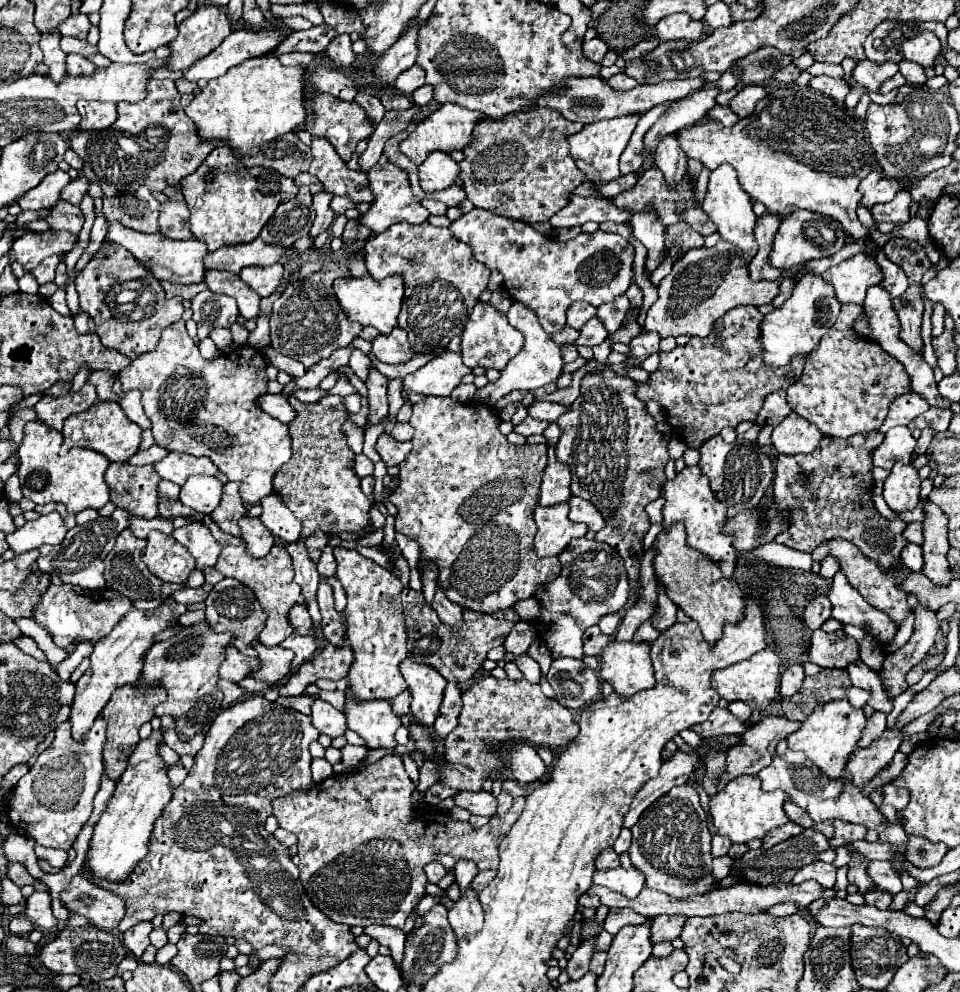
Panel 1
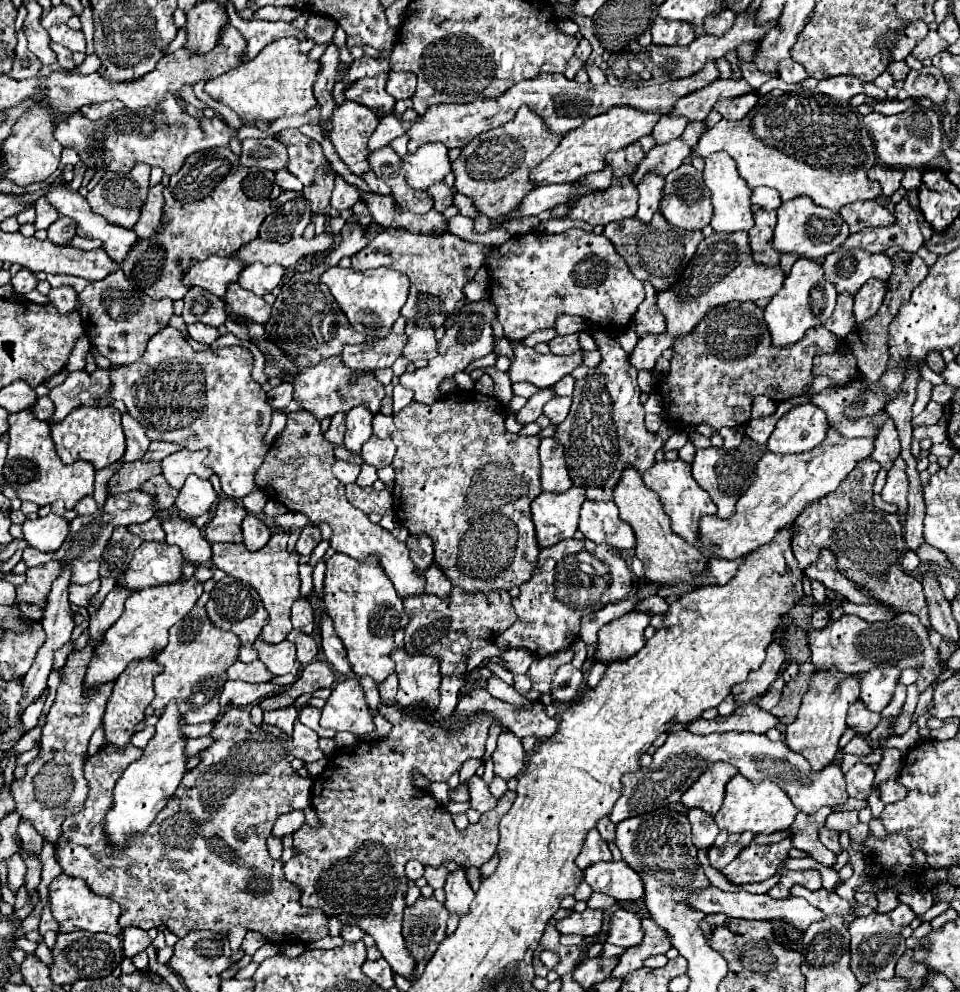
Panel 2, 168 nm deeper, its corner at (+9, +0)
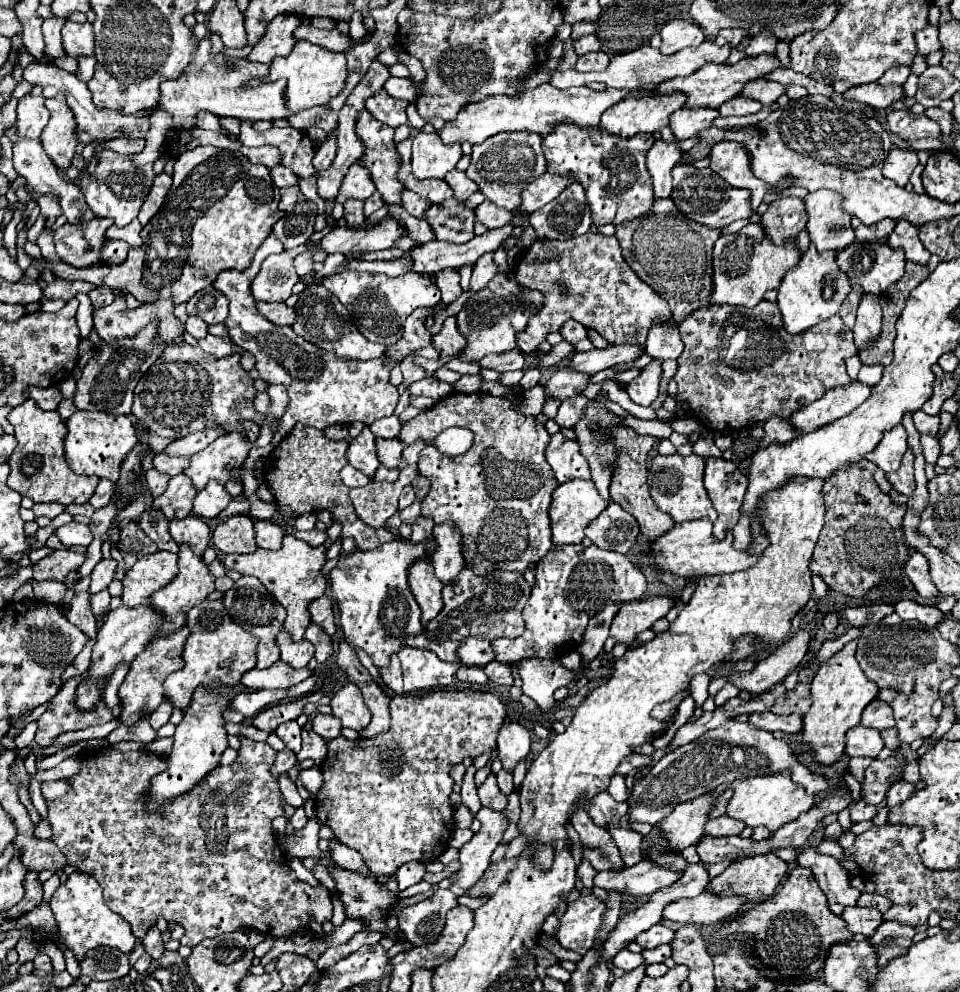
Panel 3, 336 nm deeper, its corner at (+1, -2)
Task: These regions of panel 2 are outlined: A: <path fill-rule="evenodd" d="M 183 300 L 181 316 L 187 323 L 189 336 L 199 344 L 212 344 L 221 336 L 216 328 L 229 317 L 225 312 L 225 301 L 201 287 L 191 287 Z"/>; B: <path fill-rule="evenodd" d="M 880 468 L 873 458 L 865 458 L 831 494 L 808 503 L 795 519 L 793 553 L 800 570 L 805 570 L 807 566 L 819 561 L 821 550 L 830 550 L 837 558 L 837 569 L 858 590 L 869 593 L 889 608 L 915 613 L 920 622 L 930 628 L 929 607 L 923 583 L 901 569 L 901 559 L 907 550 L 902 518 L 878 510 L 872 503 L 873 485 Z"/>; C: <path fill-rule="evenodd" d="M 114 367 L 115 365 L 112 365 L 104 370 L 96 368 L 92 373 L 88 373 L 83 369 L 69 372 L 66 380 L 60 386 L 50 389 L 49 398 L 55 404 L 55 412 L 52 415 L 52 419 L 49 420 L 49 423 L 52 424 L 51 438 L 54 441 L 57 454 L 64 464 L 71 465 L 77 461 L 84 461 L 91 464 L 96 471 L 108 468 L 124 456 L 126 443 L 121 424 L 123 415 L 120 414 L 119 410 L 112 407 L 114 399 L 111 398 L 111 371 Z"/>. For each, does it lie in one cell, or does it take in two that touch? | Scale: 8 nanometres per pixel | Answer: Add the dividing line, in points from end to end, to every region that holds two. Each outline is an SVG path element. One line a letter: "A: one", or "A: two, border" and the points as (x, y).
A: two, border (187, 323), (201, 321), (215, 328)
B: one
C: two, border (111, 405), (106, 407), (79, 405), (52, 424)

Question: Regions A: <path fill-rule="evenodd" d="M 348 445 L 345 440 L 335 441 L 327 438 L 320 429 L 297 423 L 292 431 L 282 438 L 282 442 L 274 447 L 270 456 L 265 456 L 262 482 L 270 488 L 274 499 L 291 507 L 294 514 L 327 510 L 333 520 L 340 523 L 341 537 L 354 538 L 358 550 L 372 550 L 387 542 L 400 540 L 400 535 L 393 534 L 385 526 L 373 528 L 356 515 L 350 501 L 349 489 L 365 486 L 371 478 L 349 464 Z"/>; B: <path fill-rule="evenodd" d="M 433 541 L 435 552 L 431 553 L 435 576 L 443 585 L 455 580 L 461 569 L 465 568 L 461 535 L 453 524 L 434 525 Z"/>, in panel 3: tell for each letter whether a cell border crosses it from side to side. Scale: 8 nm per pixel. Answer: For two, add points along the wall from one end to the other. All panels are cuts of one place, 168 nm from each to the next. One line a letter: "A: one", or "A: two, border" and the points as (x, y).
A: two, border (348, 463), (339, 470), (341, 481), (348, 489)
B: one

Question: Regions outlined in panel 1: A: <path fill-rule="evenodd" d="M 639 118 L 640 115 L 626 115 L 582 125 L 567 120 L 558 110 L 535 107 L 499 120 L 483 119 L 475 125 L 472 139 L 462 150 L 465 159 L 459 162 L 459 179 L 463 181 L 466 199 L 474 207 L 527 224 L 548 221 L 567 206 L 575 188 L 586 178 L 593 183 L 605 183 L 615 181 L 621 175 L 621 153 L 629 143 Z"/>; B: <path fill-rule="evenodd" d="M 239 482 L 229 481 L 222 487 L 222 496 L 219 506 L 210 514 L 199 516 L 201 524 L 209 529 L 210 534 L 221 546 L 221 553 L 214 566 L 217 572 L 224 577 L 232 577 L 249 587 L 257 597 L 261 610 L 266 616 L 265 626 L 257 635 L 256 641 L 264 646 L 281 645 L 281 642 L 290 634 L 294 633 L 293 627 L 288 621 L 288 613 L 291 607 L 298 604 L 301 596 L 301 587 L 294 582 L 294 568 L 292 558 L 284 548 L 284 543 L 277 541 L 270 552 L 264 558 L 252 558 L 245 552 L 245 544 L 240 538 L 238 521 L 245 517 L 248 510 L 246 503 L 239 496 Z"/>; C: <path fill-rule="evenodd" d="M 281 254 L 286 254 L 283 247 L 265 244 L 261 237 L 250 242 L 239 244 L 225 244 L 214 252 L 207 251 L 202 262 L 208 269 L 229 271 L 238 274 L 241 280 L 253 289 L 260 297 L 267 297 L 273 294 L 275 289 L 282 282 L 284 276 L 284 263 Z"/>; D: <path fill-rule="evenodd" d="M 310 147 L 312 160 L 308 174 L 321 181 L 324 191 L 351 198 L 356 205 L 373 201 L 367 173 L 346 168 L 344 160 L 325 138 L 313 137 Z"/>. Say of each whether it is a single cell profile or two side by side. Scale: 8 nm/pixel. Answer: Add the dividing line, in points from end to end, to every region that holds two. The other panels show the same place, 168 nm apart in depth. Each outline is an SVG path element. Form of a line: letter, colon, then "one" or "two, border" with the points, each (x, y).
A: two, border (583, 125), (566, 141), (568, 152), (586, 177)
B: two, border (210, 514), (214, 522), (225, 532), (239, 536)
C: two, border (280, 261), (277, 260), (269, 265), (247, 265), (238, 275)
D: one

